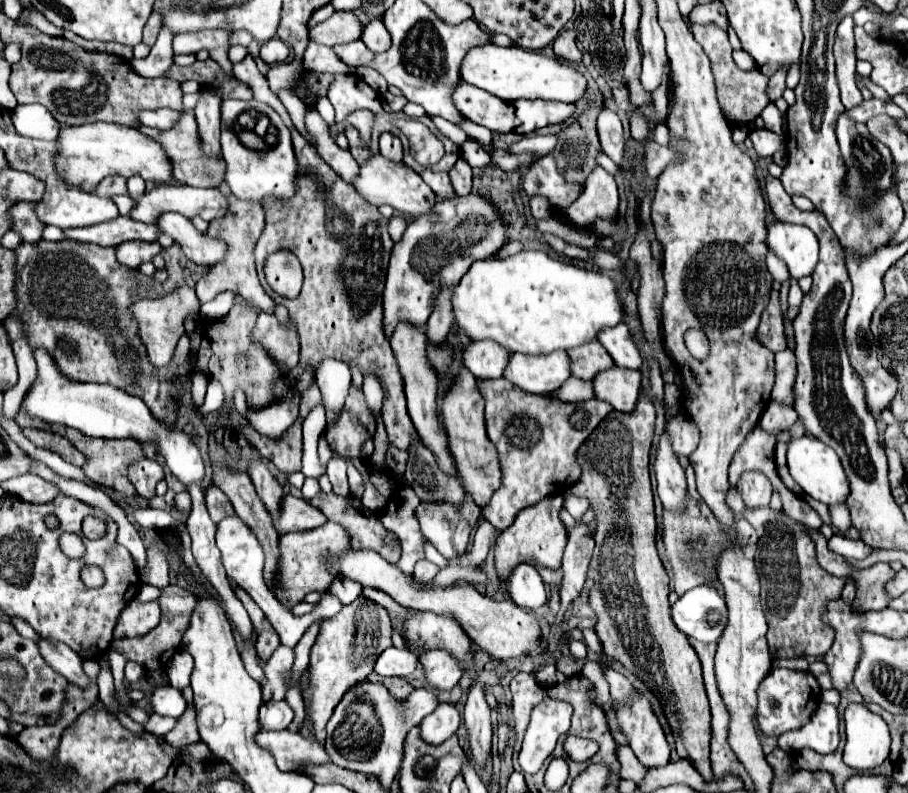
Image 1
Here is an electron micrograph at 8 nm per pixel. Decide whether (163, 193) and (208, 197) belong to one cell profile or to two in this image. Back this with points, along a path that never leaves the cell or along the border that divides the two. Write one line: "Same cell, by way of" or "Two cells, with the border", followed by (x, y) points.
Same cell, by way of (185, 196)

